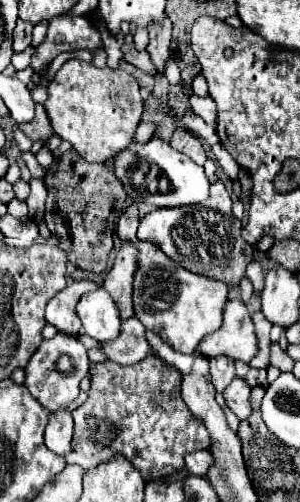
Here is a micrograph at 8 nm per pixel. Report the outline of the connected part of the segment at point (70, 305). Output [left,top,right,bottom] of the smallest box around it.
[46,279,98,335]

